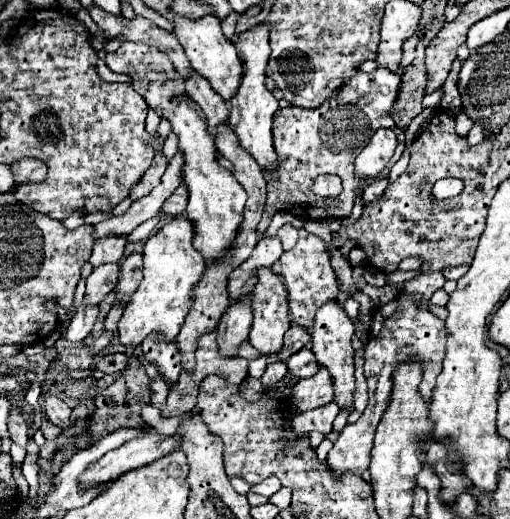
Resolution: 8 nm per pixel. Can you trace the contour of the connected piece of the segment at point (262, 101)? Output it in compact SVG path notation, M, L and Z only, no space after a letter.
M260 22L244 32L236 32L232 38L232 42L238 50L240 62L242 62L242 82L238 86L238 92L230 100L232 102L230 126L238 134L242 148L246 148L262 168L274 170L276 152L272 146L272 116L280 106L278 106L278 100L272 96L272 92L264 84L266 66L268 66L268 58L270 58L268 38L270 38L270 24L268 22Z

